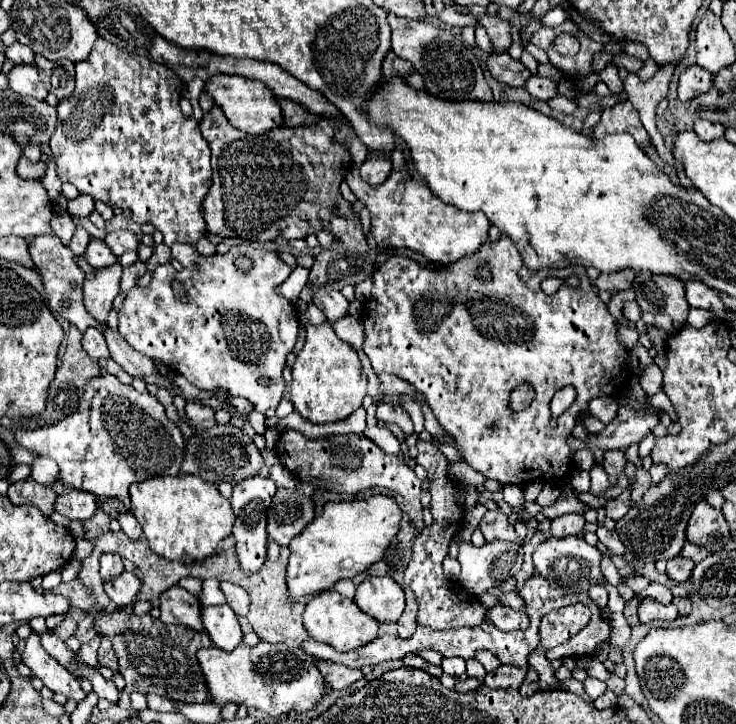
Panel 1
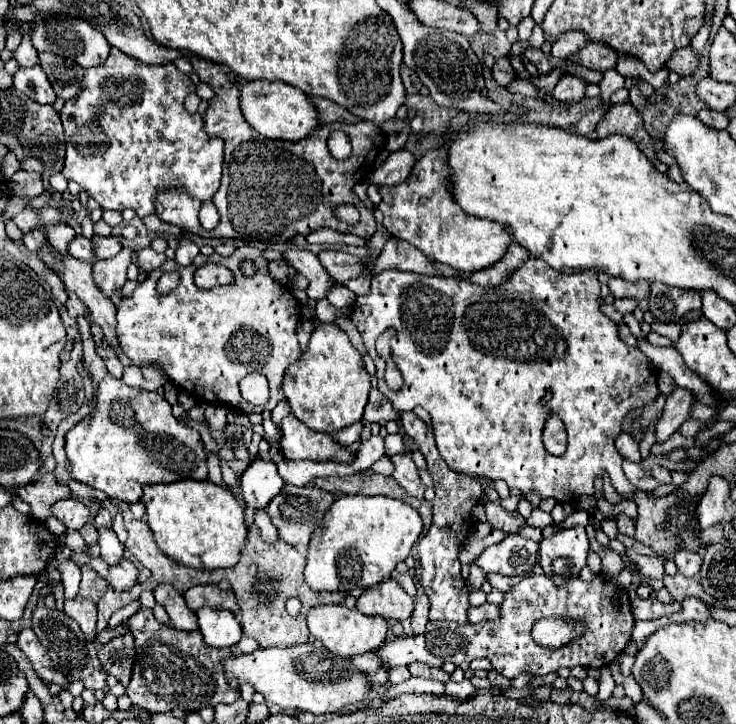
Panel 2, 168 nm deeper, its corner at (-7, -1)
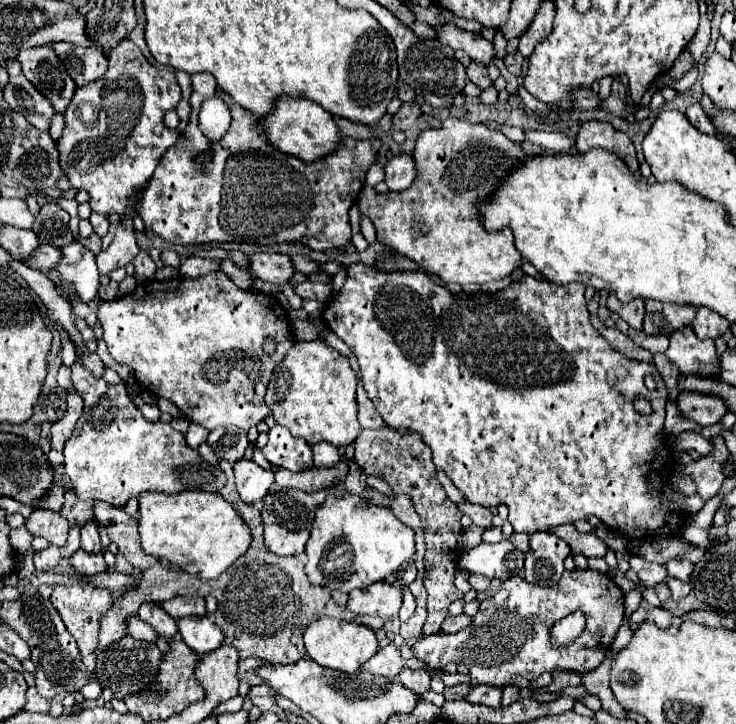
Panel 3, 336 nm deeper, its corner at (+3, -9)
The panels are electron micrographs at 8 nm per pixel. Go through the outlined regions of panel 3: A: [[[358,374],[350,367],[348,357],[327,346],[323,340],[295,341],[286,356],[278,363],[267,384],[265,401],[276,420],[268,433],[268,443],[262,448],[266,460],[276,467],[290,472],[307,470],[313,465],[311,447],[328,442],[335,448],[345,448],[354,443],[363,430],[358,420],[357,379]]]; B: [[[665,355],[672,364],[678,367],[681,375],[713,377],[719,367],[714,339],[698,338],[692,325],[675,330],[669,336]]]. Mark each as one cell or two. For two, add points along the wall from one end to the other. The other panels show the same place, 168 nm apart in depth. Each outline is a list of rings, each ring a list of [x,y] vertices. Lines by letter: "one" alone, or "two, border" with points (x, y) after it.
A: two, border (276, 423), (283, 425), (311, 446)
B: one

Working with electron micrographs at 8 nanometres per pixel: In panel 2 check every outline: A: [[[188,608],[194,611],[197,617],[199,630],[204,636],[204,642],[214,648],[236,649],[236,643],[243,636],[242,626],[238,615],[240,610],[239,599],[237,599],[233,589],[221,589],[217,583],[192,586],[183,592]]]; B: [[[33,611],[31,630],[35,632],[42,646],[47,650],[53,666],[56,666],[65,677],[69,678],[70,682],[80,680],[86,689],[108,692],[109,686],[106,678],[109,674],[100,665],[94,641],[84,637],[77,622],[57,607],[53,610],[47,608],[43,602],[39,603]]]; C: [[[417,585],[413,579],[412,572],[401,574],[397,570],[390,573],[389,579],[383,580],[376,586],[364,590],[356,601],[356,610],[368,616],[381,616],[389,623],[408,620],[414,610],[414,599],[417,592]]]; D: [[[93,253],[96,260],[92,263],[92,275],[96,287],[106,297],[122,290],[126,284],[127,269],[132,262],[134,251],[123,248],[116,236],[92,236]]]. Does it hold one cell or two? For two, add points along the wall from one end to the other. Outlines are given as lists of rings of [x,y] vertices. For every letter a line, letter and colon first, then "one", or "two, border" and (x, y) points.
A: two, border (194, 612), (204, 605), (214, 605), (224, 607), (237, 616)
B: one
C: two, border (389, 579), (393, 579), (413, 599)
D: two, border (123, 249), (104, 260), (96, 259)

